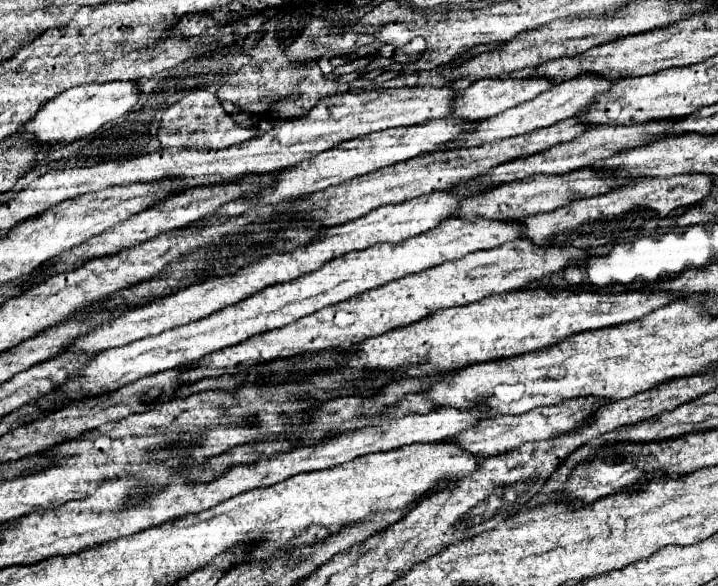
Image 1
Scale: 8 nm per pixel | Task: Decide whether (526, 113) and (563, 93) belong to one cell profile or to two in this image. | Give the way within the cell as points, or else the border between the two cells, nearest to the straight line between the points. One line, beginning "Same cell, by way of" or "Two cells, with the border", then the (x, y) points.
Same cell, by way of (538, 111)

